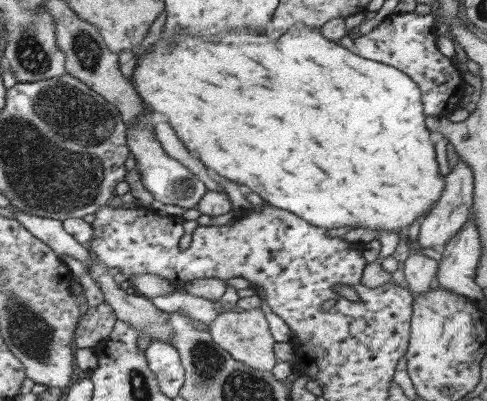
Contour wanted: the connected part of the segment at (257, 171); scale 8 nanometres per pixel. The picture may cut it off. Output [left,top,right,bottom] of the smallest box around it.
[127,23,444,234]

